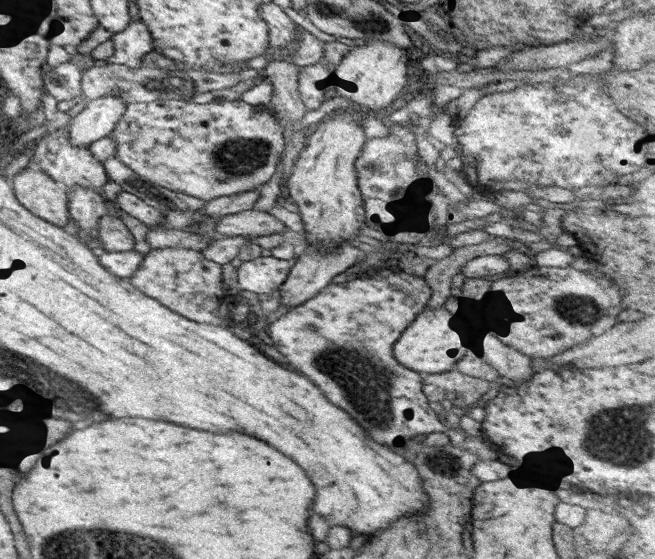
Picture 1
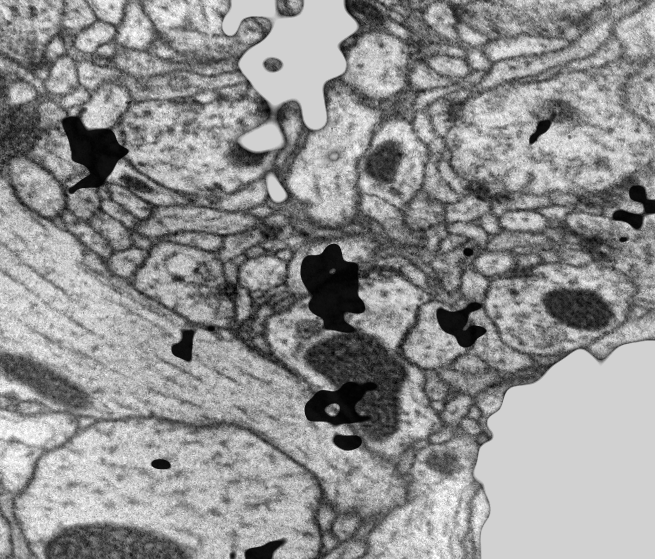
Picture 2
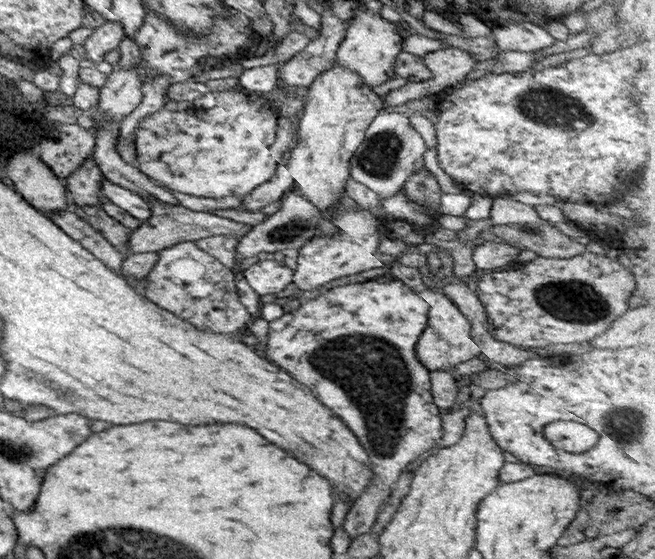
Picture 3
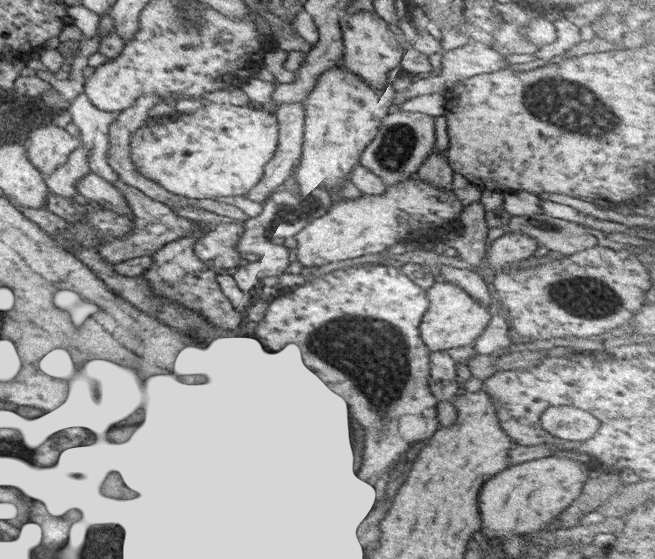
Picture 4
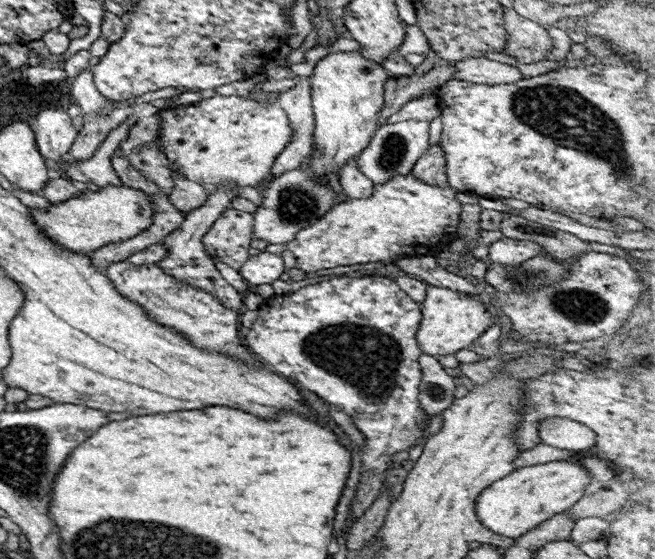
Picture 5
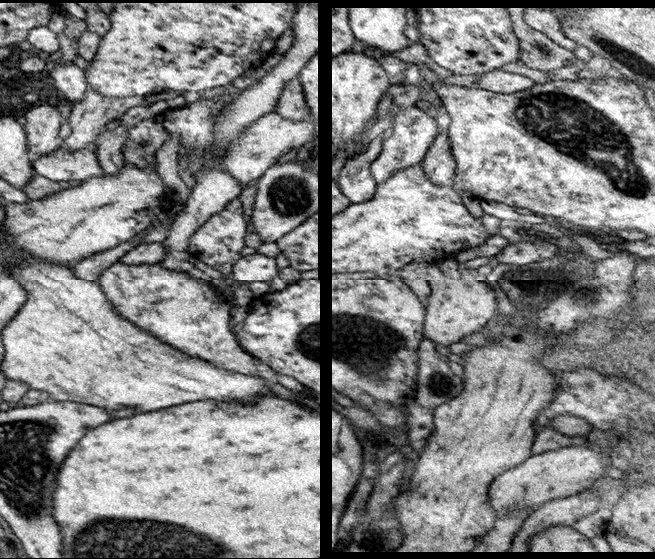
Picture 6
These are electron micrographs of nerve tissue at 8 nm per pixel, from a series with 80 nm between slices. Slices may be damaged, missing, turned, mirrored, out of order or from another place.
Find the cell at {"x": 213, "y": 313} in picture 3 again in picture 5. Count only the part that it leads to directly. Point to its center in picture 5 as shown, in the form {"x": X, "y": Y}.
{"x": 186, "y": 262}

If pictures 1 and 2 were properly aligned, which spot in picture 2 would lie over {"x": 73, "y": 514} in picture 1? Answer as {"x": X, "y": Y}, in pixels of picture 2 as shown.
{"x": 73, "y": 514}

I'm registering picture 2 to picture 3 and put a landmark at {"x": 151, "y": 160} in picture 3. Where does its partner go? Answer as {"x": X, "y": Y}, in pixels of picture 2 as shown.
{"x": 144, "y": 154}

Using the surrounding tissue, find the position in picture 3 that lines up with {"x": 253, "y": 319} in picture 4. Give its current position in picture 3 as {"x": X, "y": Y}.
{"x": 254, "y": 334}

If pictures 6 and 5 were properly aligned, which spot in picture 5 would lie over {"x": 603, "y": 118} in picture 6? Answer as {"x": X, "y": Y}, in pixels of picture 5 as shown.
{"x": 599, "y": 110}

